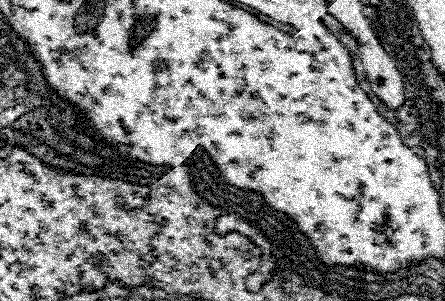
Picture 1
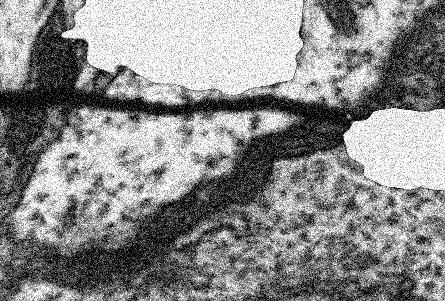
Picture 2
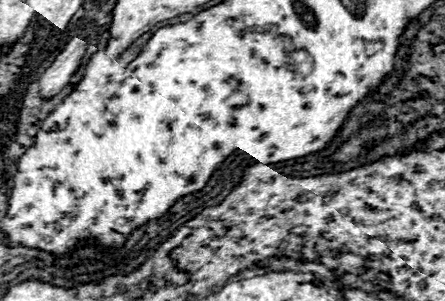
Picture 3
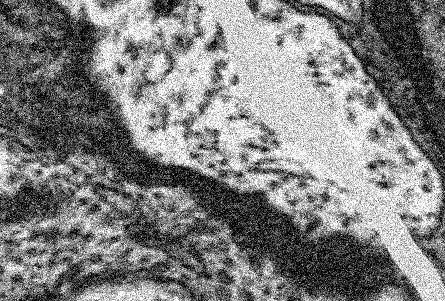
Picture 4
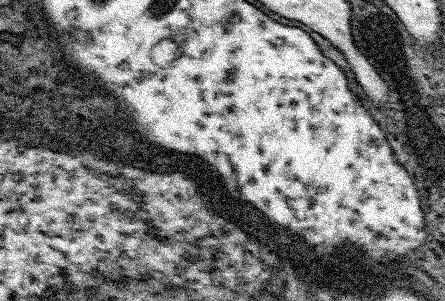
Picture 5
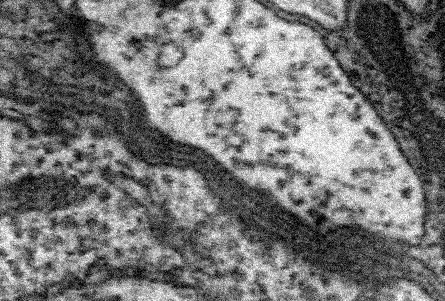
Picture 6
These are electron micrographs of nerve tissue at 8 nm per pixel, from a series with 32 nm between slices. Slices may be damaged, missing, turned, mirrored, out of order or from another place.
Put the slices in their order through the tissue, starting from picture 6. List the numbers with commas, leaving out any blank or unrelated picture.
6, 4, 5, 3, 2, 1

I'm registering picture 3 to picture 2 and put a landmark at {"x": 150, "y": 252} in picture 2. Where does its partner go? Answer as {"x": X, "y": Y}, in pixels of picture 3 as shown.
{"x": 141, "y": 259}

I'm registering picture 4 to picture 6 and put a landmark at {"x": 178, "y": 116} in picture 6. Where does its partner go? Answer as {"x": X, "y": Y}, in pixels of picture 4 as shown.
{"x": 161, "y": 139}

